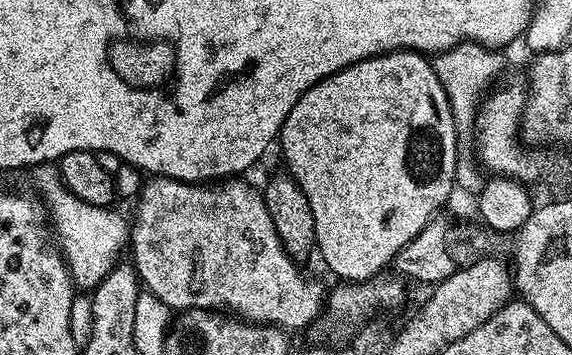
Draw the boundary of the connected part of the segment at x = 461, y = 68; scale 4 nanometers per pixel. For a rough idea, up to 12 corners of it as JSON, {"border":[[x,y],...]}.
{"border":[[469,39],[433,58],[456,129],[455,186],[475,195],[476,111],[505,53]]}

